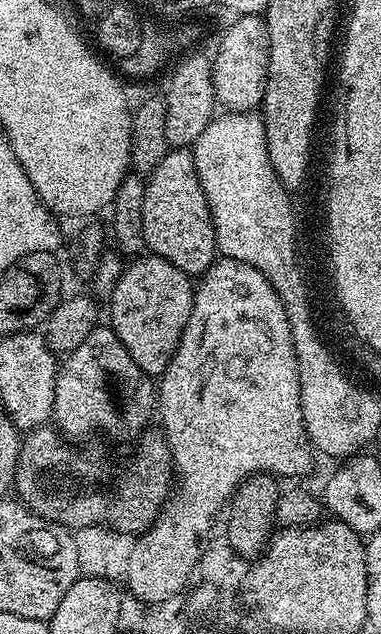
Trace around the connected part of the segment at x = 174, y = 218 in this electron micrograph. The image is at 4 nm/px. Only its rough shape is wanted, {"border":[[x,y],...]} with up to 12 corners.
{"border":[[191,151],[147,173],[147,251],[189,277],[217,259]]}

